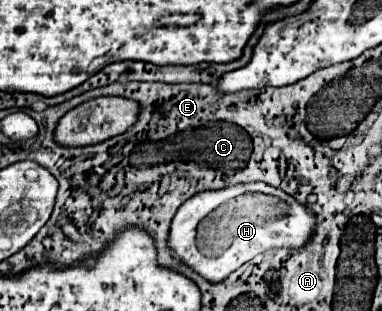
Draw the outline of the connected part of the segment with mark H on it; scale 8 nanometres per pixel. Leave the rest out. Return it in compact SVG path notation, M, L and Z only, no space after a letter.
M252 182L252 184L238 184L228 186L224 190L208 190L192 196L186 200L170 226L168 234L168 248L172 252L172 258L180 260L194 272L198 272L208 282L224 282L238 266L252 260L256 254L272 250L272 248L302 248L308 242L308 236L314 230L314 216L298 204L290 194L282 192L280 188L272 188L264 182Z

